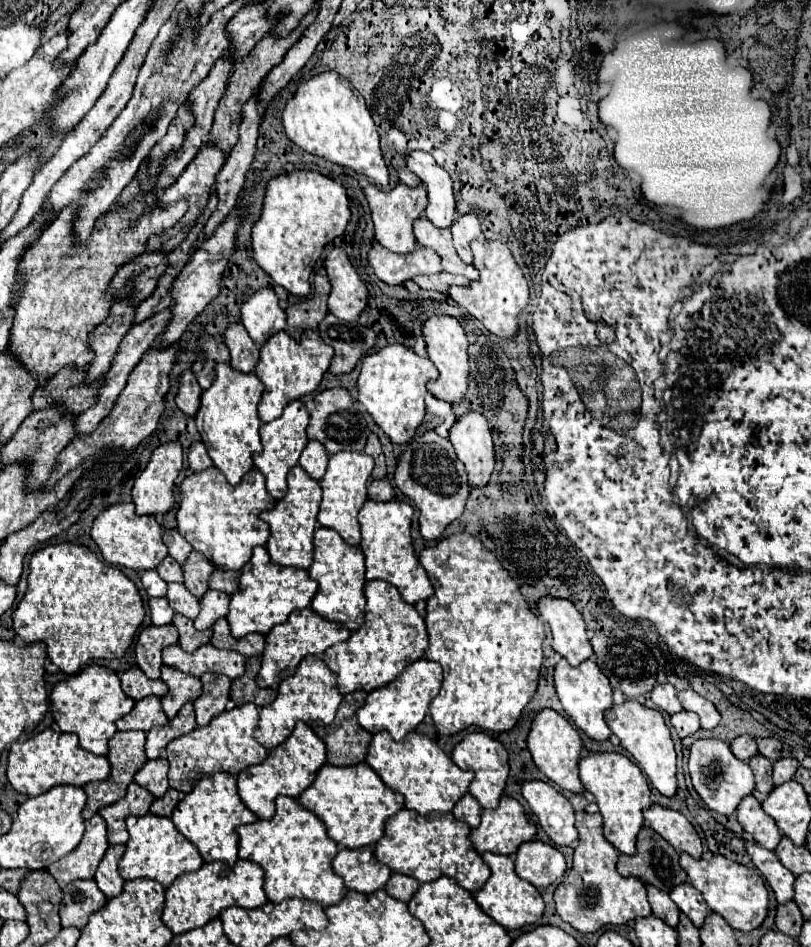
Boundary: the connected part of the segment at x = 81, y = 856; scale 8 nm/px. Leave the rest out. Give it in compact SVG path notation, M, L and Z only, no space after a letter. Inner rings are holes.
M96 814L86 820L86 834L76 846L76 850L48 866L48 872L58 878L60 886L66 888L70 882L78 878L94 878L94 872L106 854L108 840L106 840L106 822Z

